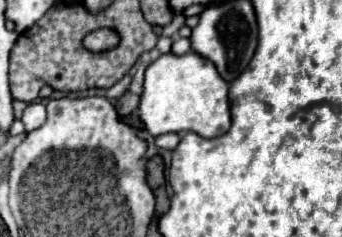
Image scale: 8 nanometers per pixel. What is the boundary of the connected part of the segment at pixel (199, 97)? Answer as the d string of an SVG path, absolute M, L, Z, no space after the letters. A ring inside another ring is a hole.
M195 52L183 56L163 54L145 70L139 118L151 136L187 130L203 138L217 138L223 136L231 126L227 90L227 82L219 76L213 64Z

